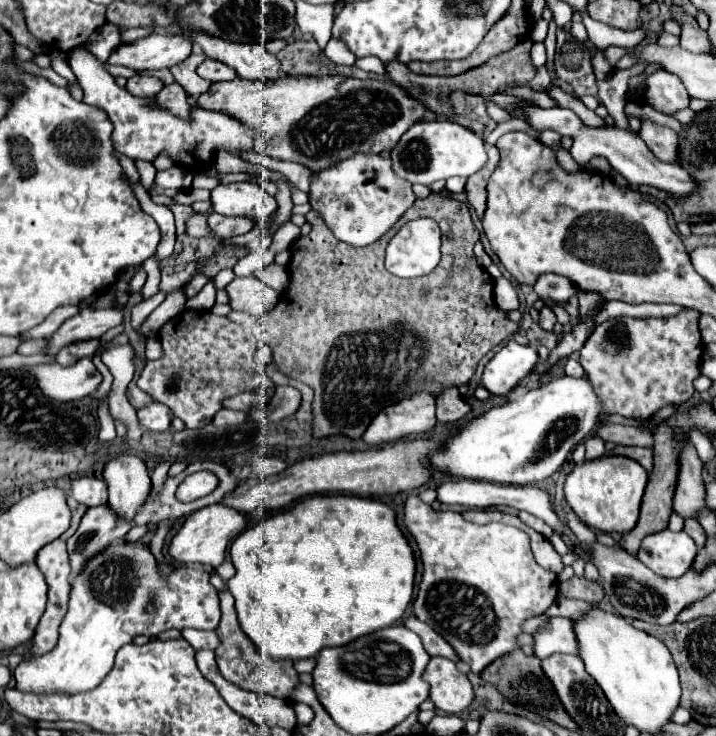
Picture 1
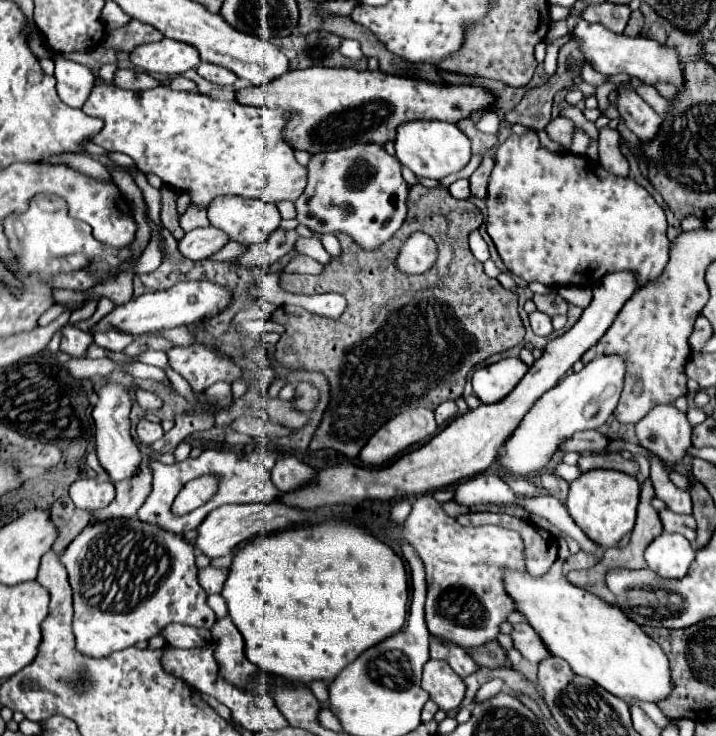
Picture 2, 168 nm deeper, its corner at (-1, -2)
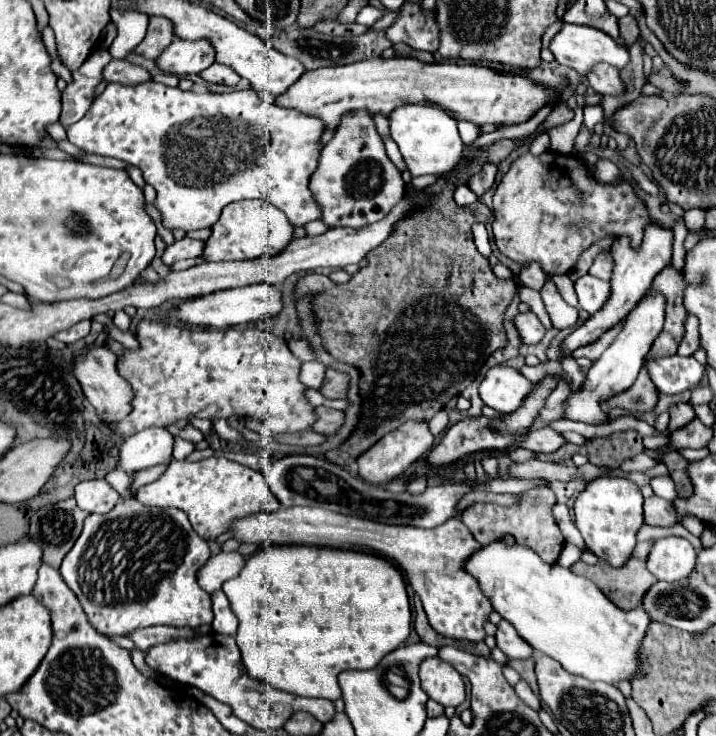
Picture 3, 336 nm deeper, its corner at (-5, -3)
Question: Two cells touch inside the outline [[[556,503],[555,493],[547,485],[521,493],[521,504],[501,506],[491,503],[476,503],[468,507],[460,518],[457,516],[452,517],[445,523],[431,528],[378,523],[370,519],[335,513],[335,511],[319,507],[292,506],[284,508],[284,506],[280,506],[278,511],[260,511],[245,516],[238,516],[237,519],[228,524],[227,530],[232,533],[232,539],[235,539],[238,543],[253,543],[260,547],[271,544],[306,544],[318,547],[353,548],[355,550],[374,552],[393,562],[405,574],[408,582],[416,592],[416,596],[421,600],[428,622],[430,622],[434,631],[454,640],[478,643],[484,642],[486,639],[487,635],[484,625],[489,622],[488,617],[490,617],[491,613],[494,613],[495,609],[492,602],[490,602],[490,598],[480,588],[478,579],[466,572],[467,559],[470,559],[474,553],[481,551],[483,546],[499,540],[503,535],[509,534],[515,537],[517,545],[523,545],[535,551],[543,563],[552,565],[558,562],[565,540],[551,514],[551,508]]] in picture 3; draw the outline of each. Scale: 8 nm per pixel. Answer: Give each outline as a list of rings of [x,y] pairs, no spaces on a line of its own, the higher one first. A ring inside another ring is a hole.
[[[547,485],[521,493],[521,504],[518,505],[501,506],[491,503],[471,505],[462,513],[460,520],[482,546],[509,534],[515,537],[517,545],[532,549],[542,559],[543,563],[552,565],[558,562],[560,552],[562,552],[565,545],[562,532],[560,532],[551,514],[551,508],[556,503],[555,493]]]
[[[280,506],[278,511],[260,511],[228,524],[232,539],[238,543],[266,545],[306,544],[318,547],[365,550],[393,562],[405,574],[421,600],[428,622],[434,631],[454,640],[478,643],[486,639],[484,625],[495,609],[490,598],[480,588],[478,579],[466,572],[466,561],[483,546],[472,536],[457,516],[438,524],[422,528],[410,525],[390,525],[370,519],[335,513],[327,509],[308,506]]]

